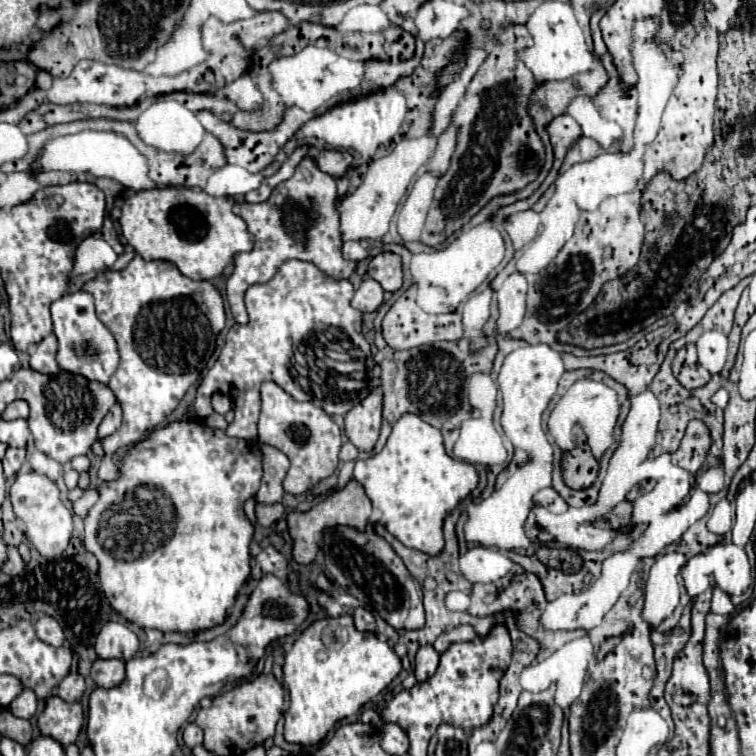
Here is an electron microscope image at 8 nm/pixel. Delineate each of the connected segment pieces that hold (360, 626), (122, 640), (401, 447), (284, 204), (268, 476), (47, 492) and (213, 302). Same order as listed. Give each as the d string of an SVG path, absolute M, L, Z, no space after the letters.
M358 607L354 611L354 623L356 623L358 631L374 631L376 629L376 621L374 621L372 611L368 611L364 607Z
M106 623L96 637L96 653L100 659L128 661L136 655L140 643L138 637L122 623Z
M406 413L394 423L392 433L380 453L376 453L370 459L356 461L354 481L358 481L364 487L370 501L378 505L378 511L382 513L380 517L382 525L394 537L398 537L406 547L426 551L428 555L438 555L438 551L442 551L444 547L444 537L442 537L444 519L478 485L478 473L470 463L454 461L452 457L446 455L442 445L442 433L438 429L422 421L418 415Z
M304 157L298 163L294 175L288 181L282 181L266 201L256 205L242 203L238 207L238 215L246 221L248 231L254 237L254 249L250 253L234 257L234 273L226 283L228 303L238 323L244 325L248 321L248 313L244 307L246 289L256 283L268 283L278 273L280 265L290 259L310 261L332 279L350 277L350 273L356 269L356 263L342 257L342 233L336 203L338 193L334 177L320 171L314 159Z
M258 443L258 451L262 453L262 483L256 493L258 503L280 503L284 497L282 481L286 477L286 471L290 467L288 457L278 451L276 447Z
M36 471L18 475L10 487L10 501L14 505L14 513L24 523L28 541L38 549L40 555L50 559L66 551L72 535L72 513L64 507L58 495L60 491L56 483L44 475L38 475Z
M136 255L122 271L104 271L84 283L84 291L96 301L98 319L110 329L118 343L120 363L110 377L110 389L122 405L124 417L120 429L102 441L106 457L112 457L116 449L138 443L150 429L160 425L186 395L188 387L198 379L206 361L214 353L216 335L224 329L226 315L220 293L210 281L192 281L184 277L170 261L144 261Z

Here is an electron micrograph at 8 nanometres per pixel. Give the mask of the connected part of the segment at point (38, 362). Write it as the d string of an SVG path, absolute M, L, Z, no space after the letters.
M50 333L42 343L38 343L30 353L30 367L40 373L54 375L60 371L56 363L56 351L58 351L58 339L54 333Z

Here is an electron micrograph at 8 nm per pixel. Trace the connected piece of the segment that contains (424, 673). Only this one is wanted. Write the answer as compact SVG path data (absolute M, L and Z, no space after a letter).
M422 645L416 653L416 679L418 681L426 681L430 679L436 669L438 669L438 663L440 663L440 655L436 653L436 649L432 645Z

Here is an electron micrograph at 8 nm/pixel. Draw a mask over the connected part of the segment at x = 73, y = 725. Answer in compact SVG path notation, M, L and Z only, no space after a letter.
M48 697L46 707L38 717L38 729L42 735L50 735L64 747L74 743L84 723L84 711L78 701L68 703L60 697Z

